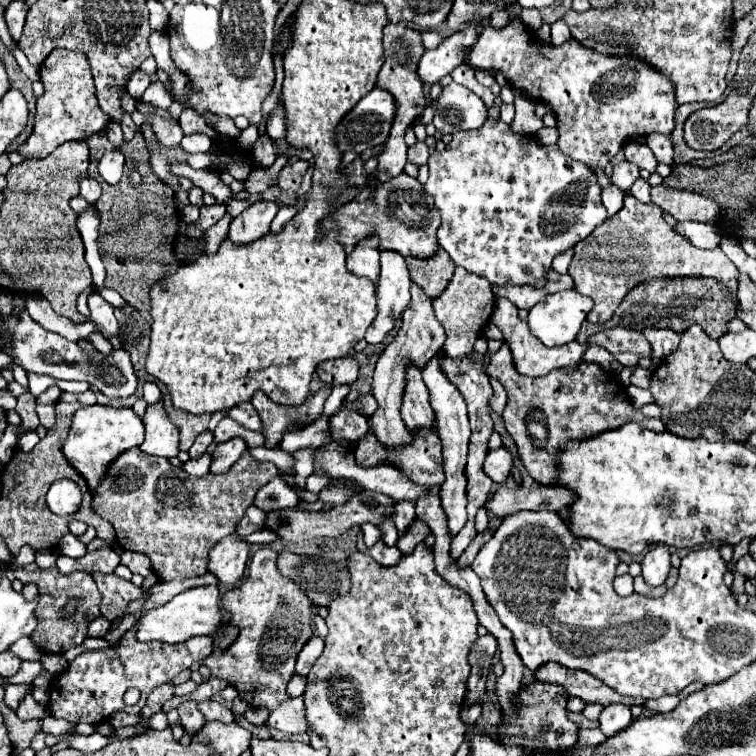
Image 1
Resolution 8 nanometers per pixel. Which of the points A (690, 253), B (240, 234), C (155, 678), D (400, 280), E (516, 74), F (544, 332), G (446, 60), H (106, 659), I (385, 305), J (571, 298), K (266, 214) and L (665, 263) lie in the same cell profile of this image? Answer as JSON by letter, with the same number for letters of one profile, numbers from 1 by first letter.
{"A":1,"B":2,"C":3,"D":4,"E":5,"F":6,"G":7,"H":3,"I":4,"J":6,"K":2,"L":1}

